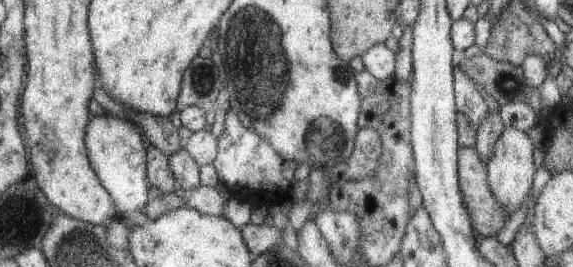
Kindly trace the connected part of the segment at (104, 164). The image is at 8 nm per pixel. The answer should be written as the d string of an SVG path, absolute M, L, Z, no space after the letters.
M107 112L89 117L85 130L86 156L96 178L113 200L117 215L138 212L148 201L146 157L143 137L129 120L112 117Z

